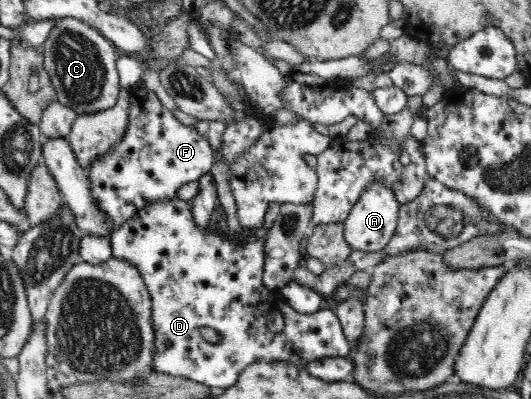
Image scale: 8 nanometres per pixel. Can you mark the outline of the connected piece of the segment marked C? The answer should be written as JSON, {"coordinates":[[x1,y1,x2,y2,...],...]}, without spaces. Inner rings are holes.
{"coordinates":[[63,17,52,29,44,45,44,69,50,76,56,90,55,101,76,112,76,115,98,113,114,107,123,85,116,69,119,52,110,40,102,36,96,28,74,17]]}

